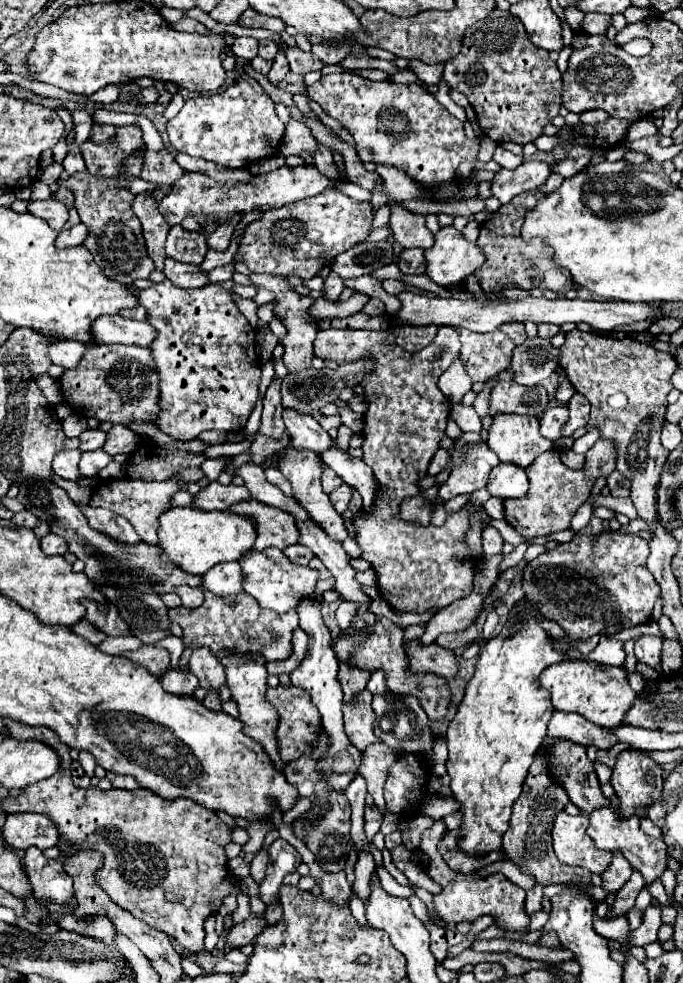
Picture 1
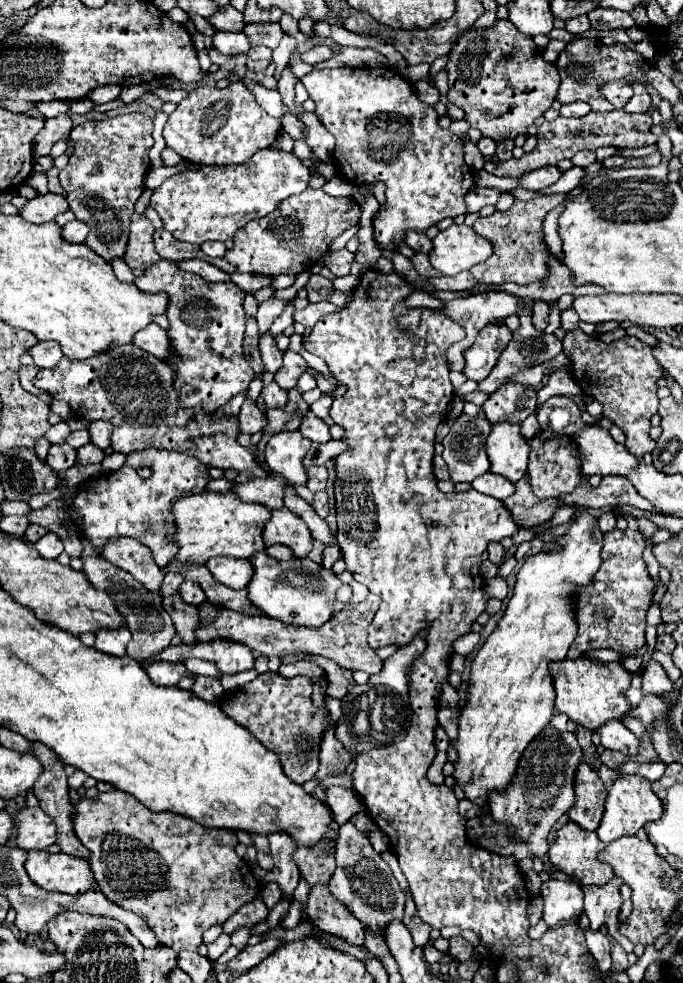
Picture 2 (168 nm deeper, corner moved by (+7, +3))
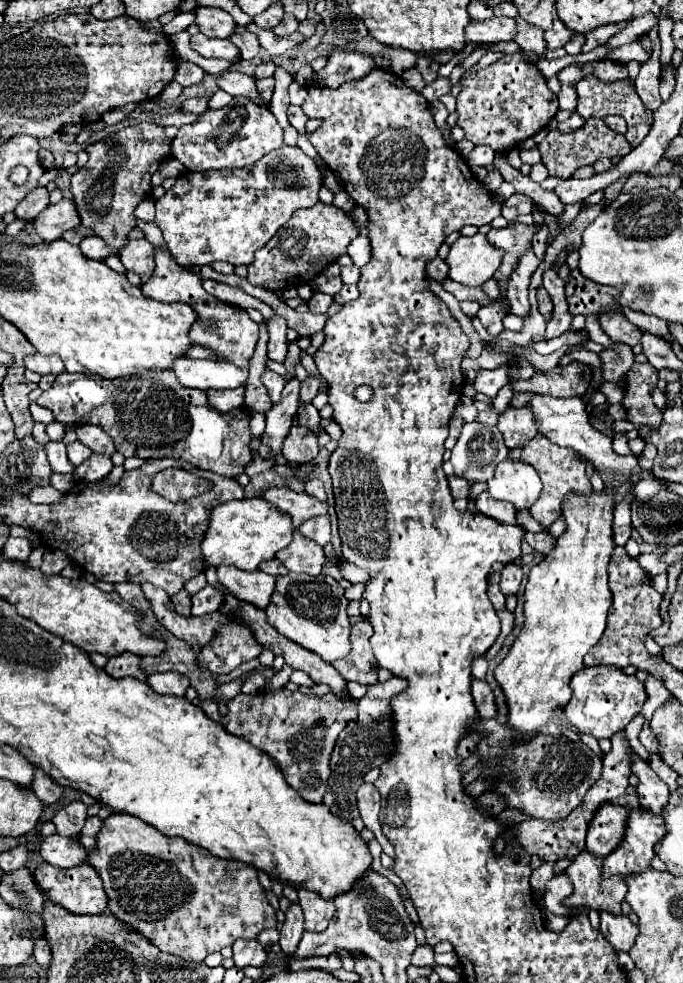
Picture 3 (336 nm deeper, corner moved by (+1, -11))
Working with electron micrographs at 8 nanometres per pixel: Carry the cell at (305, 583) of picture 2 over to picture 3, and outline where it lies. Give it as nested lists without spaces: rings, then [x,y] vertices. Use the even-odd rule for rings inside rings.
[[[288,572],[286,576],[278,578],[278,586],[266,608],[266,616],[268,622],[272,622],[272,626],[284,634],[284,638],[300,644],[302,648],[322,656],[324,662],[332,664],[350,652],[350,620],[346,606],[348,600],[344,598],[344,590],[332,576]]]

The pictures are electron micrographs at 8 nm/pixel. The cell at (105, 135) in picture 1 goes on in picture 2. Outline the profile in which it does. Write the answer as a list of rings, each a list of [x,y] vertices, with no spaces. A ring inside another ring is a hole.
[[[126,114],[126,116],[116,116],[106,120],[88,120],[76,126],[70,138],[74,140],[76,150],[68,166],[60,172],[60,186],[66,190],[66,200],[70,204],[70,210],[76,214],[80,222],[90,226],[86,244],[98,256],[102,256],[106,262],[124,258],[128,246],[128,234],[130,234],[130,216],[134,214],[134,204],[144,190],[144,174],[150,168],[148,152],[154,144],[152,120],[144,114]]]

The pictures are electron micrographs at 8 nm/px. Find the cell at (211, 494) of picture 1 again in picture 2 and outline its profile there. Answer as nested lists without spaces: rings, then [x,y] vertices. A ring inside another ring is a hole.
[[[268,476],[266,480],[248,480],[244,484],[236,484],[230,492],[242,502],[262,504],[266,508],[282,508],[284,484],[286,480],[282,480],[282,476]]]

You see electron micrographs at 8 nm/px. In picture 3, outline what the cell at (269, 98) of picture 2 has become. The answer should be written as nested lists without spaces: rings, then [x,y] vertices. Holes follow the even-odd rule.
[[[230,70],[230,72],[222,72],[222,74],[216,74],[216,84],[220,90],[228,92],[230,96],[248,96],[248,98],[254,98],[256,104],[260,106],[266,106],[270,108],[268,104],[264,104],[256,92],[256,84],[254,80],[244,74],[244,72],[238,72],[238,70]]]

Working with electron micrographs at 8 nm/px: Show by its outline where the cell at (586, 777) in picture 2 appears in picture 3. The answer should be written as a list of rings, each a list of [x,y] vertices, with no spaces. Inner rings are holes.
[[[608,804],[604,806],[604,810],[598,810],[592,826],[588,828],[586,850],[600,858],[614,852],[626,836],[626,822],[628,810],[624,806]]]

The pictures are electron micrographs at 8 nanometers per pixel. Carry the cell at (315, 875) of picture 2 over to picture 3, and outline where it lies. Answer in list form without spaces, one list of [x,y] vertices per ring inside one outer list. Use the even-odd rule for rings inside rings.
[[[298,890],[298,896],[304,912],[304,928],[308,932],[324,932],[334,916],[334,902],[324,902],[324,898],[310,890]]]

